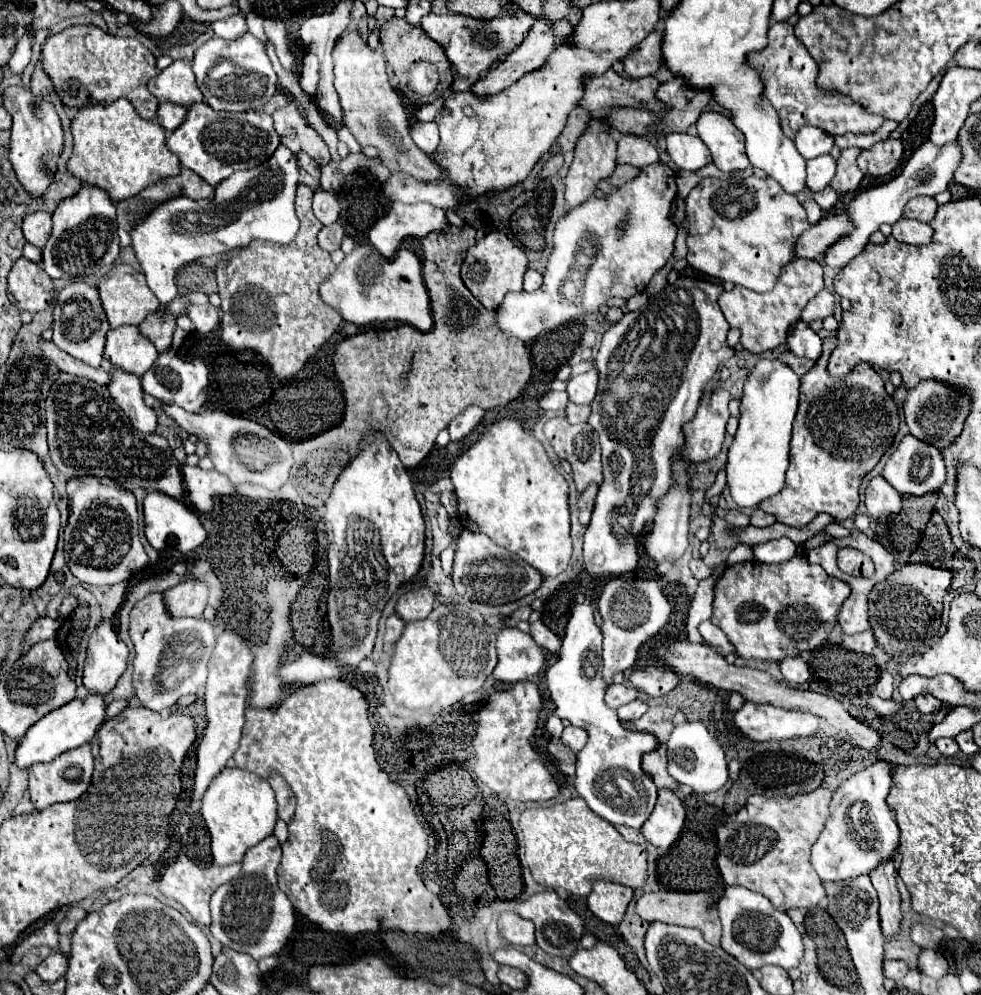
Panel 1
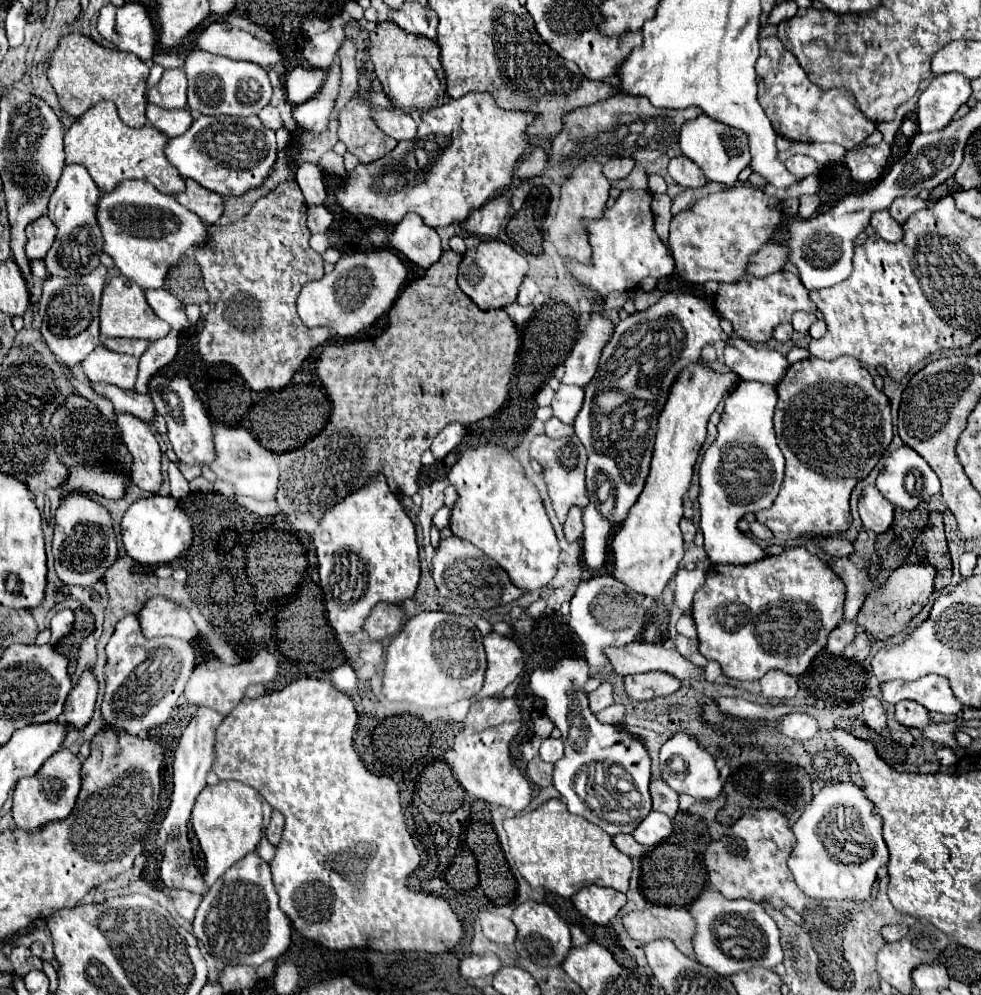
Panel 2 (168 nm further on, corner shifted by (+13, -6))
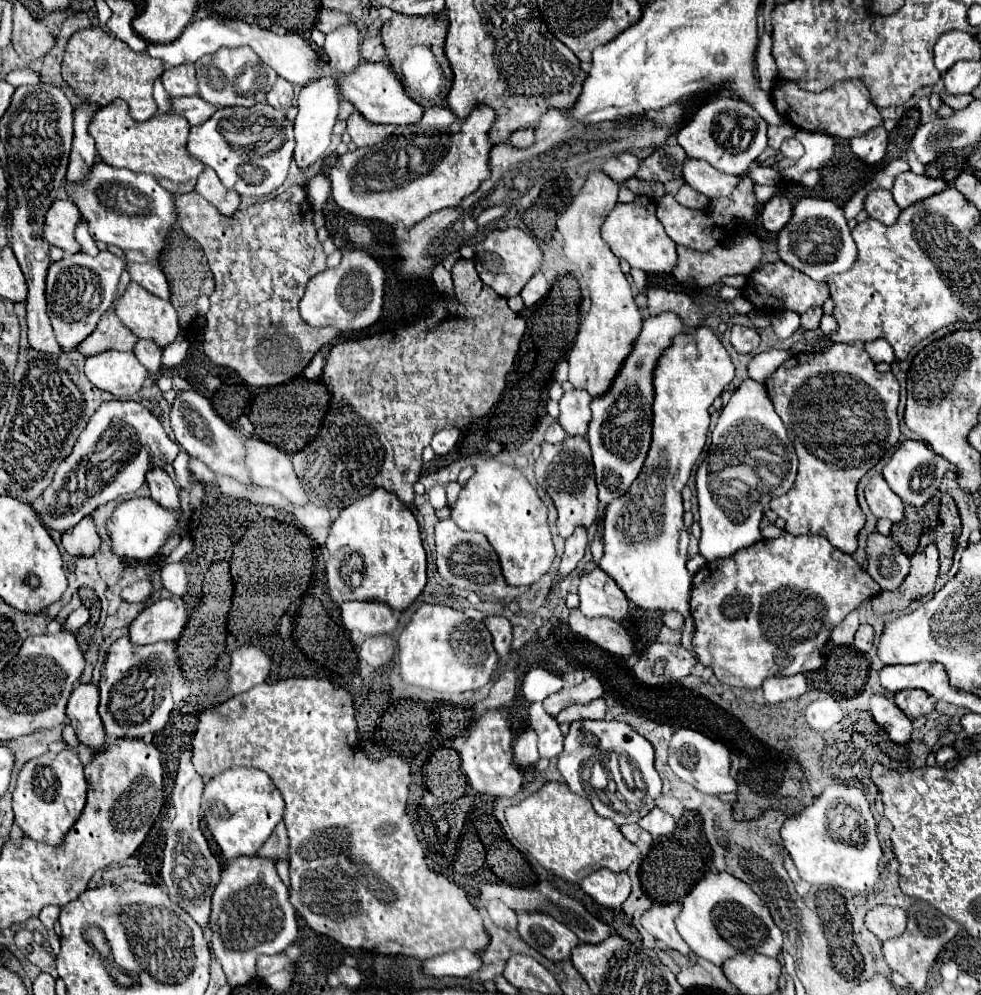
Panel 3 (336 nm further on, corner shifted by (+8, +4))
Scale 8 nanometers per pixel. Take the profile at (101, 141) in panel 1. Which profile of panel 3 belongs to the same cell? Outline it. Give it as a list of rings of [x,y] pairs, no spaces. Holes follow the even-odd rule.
[[[117,98],[107,106],[97,108],[93,120],[89,122],[89,134],[95,138],[99,158],[113,168],[129,168],[133,172],[153,174],[161,186],[173,194],[185,194],[195,188],[197,176],[203,170],[199,160],[193,160],[187,150],[189,122],[183,116],[159,114],[145,122],[137,122],[129,116],[127,104]]]

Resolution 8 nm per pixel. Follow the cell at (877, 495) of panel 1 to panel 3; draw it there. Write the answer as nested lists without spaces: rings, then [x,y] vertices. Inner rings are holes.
[[[875,474],[869,480],[865,488],[865,500],[877,518],[889,518],[891,522],[899,522],[903,518],[905,504],[893,494],[881,474]]]

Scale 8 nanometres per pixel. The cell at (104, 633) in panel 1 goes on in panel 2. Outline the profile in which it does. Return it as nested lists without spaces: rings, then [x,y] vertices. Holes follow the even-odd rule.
[[[86,670],[80,682],[76,684],[76,688],[70,690],[64,704],[64,720],[68,726],[76,730],[84,730],[84,726],[90,722],[94,714],[96,694],[98,694],[98,682],[92,670]]]

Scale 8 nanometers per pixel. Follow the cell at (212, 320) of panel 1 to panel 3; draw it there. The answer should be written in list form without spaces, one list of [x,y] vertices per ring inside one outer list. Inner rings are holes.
[[[145,262],[145,264],[129,264],[129,272],[131,278],[143,286],[145,290],[149,290],[151,294],[169,300],[171,298],[171,290],[169,290],[169,282],[161,270],[159,264],[153,262]]]

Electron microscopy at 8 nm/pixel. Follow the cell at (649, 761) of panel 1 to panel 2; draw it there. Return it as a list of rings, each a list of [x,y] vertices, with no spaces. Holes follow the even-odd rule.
[[[652,780],[650,784],[650,794],[652,794],[652,808],[674,818],[678,814],[678,794],[664,784],[662,780]]]

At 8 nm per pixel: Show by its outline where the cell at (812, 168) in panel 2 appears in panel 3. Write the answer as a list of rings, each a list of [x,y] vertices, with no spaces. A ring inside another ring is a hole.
[[[791,138],[791,140],[785,140],[783,144],[781,144],[781,154],[785,156],[785,158],[793,158],[793,160],[797,160],[797,158],[801,158],[803,156],[803,144],[797,140],[797,138]]]

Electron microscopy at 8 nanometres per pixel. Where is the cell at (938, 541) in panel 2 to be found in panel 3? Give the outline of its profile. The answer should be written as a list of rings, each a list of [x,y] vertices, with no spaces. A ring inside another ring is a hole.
[[[949,494],[941,496],[941,510],[939,510],[939,524],[921,536],[921,548],[935,544],[939,548],[939,558],[941,558],[941,570],[939,574],[945,576],[951,568],[957,538],[961,534],[961,520],[957,506]]]

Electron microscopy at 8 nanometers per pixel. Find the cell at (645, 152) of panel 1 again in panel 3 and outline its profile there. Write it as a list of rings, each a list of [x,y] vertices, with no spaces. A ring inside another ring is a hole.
[[[623,152],[623,154],[613,156],[613,158],[607,158],[607,160],[603,162],[603,170],[605,170],[615,182],[619,182],[619,184],[621,184],[623,180],[631,178],[631,176],[635,174],[637,166],[639,166],[639,160],[637,160],[637,156],[631,154],[631,152]]]

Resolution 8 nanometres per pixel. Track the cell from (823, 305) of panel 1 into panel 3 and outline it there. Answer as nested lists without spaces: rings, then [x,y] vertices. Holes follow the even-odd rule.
[[[813,308],[813,310],[807,310],[805,314],[801,314],[801,326],[807,328],[807,330],[815,330],[819,328],[819,320],[821,320],[821,308]]]

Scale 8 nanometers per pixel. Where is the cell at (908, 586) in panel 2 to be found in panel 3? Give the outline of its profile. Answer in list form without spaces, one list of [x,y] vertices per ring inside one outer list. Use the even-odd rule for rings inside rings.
[[[933,544],[925,550],[915,552],[911,556],[911,570],[901,582],[901,586],[893,592],[879,592],[871,598],[871,606],[875,614],[889,614],[897,610],[905,610],[913,600],[919,600],[933,592],[935,580],[939,574],[939,554]]]

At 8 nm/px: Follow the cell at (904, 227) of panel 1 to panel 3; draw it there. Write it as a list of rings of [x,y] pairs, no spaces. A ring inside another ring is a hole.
[[[873,190],[867,198],[865,198],[865,210],[869,212],[871,218],[879,220],[885,226],[895,224],[897,216],[901,214],[901,210],[897,208],[897,202],[893,200],[889,190]]]

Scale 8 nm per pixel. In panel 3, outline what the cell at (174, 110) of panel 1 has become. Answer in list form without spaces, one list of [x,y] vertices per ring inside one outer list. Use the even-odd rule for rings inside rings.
[[[199,96],[171,98],[171,112],[179,114],[179,116],[185,116],[191,126],[203,124],[209,116],[213,116],[215,110],[217,110],[217,106],[201,100]]]

